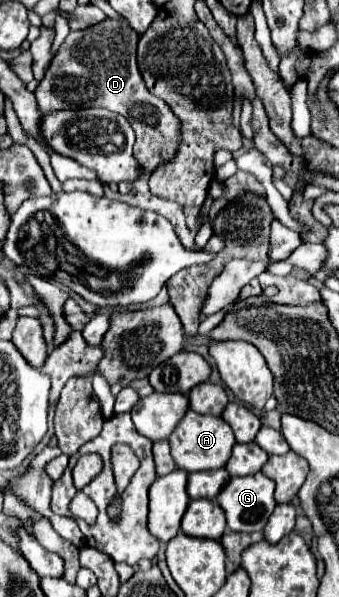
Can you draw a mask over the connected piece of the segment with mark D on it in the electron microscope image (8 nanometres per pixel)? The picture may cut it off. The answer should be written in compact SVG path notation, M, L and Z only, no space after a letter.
M110 18L98 26L70 32L52 58L48 72L34 94L42 112L102 106L126 116L136 132L134 158L146 172L154 172L158 166L170 162L178 154L182 140L180 118L164 100L146 88L136 64L136 44L138 34L130 26L122 26Z

